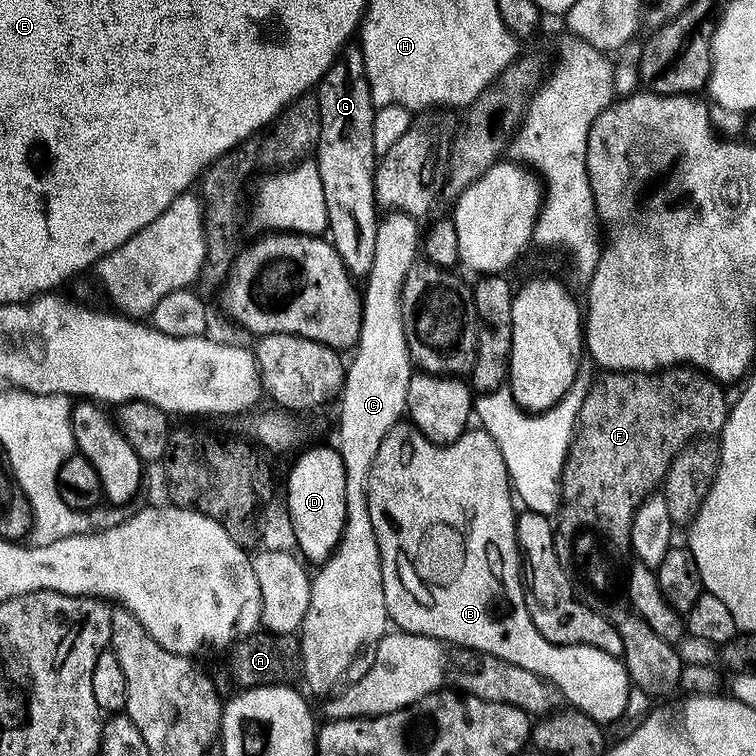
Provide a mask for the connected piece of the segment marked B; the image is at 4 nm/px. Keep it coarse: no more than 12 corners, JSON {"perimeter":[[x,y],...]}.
{"perimeter":[[479,426],[391,428],[368,479],[388,619],[534,670],[608,726],[621,657],[551,644]]}

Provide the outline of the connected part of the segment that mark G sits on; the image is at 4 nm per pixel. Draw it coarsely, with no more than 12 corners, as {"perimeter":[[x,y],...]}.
{"perimeter":[[359,45],[317,84],[314,163],[328,234],[367,277],[379,224],[374,114]]}

